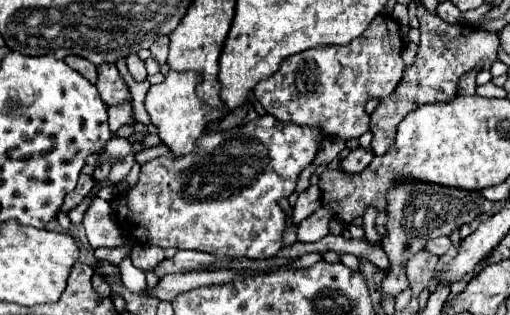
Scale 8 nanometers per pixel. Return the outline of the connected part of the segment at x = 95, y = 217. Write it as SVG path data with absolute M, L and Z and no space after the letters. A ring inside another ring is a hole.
M94 198L90 208L84 212L84 228L88 242L96 249L99 247L118 247L122 246L124 232L114 216L114 210L110 202L102 198Z

